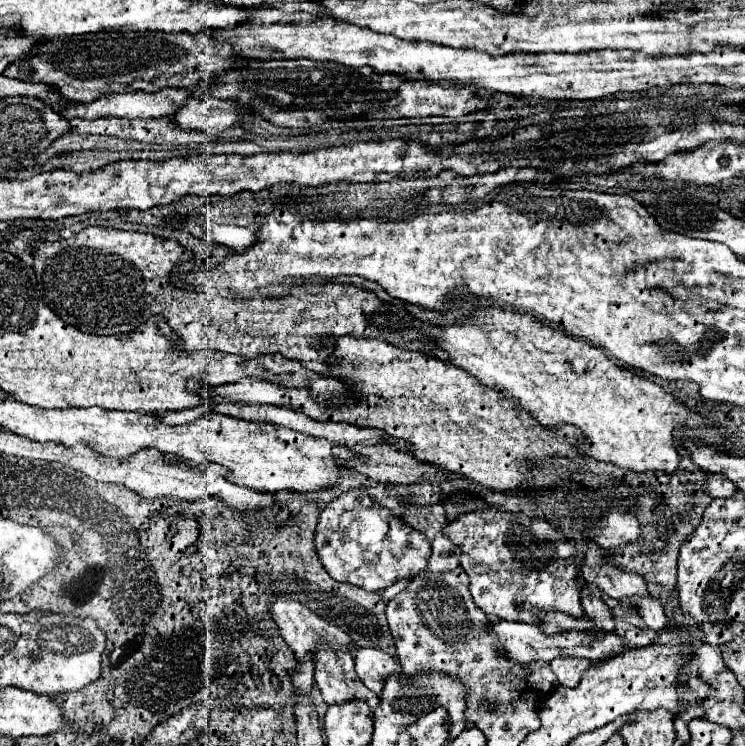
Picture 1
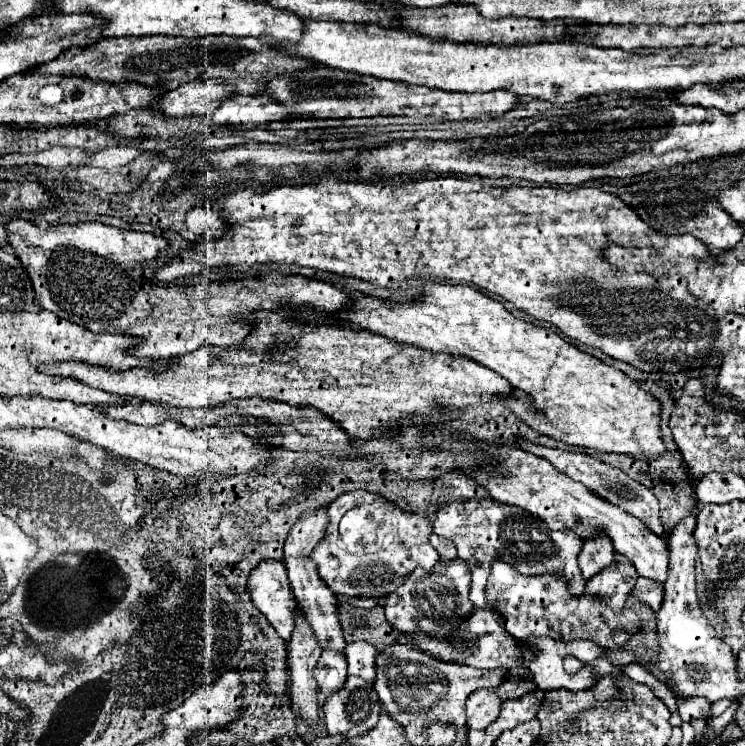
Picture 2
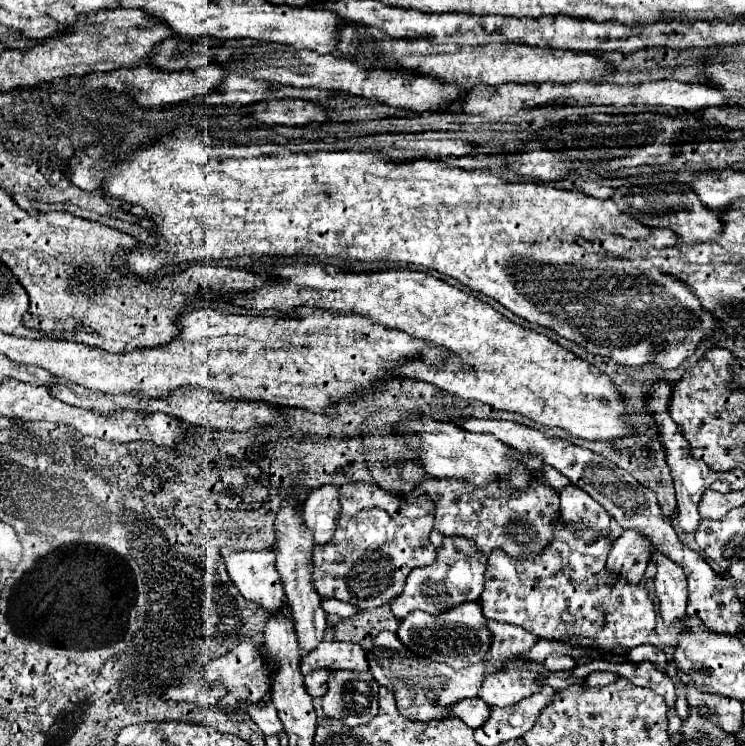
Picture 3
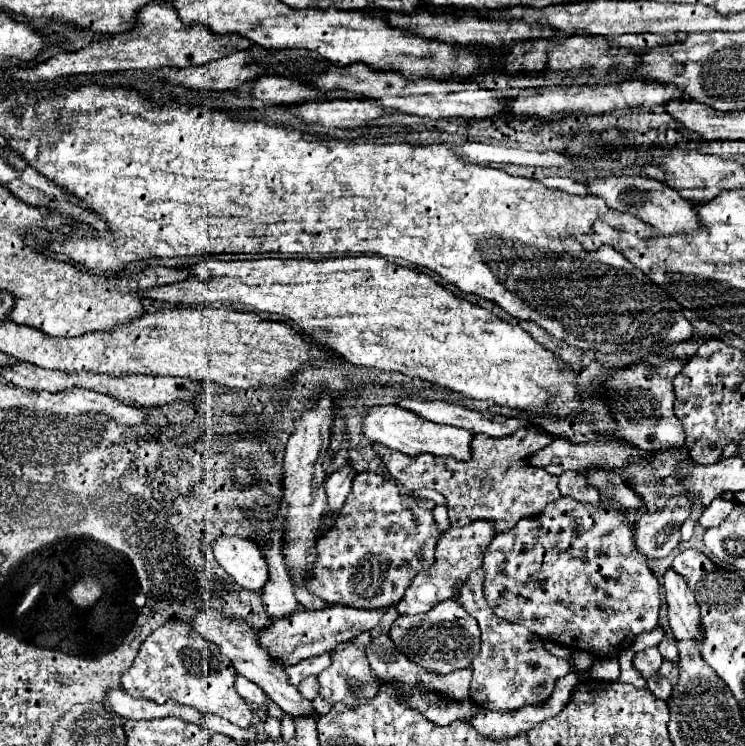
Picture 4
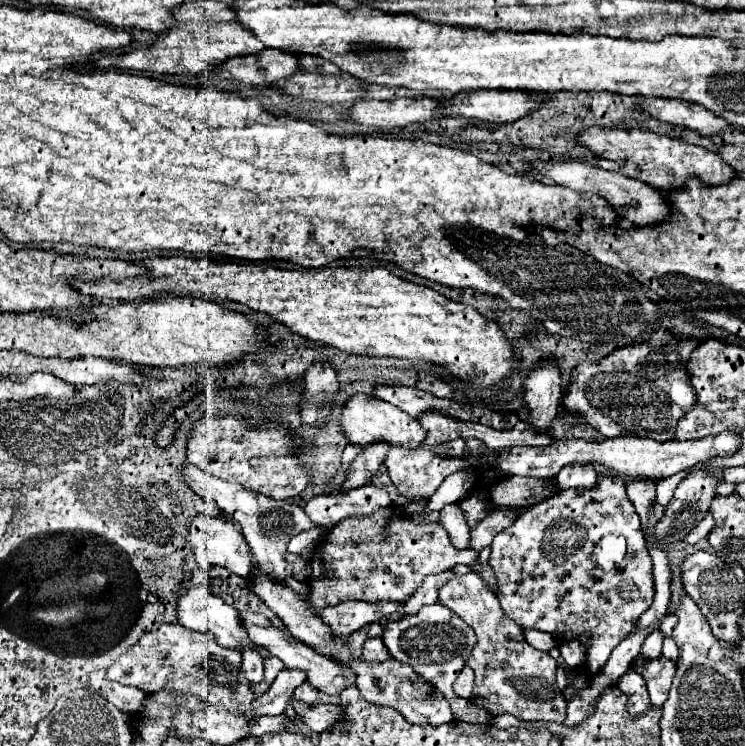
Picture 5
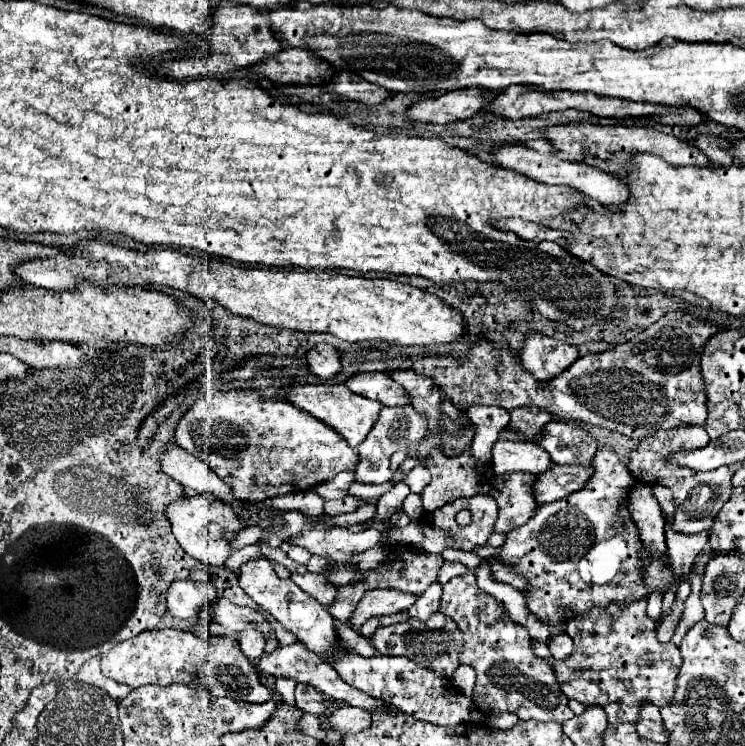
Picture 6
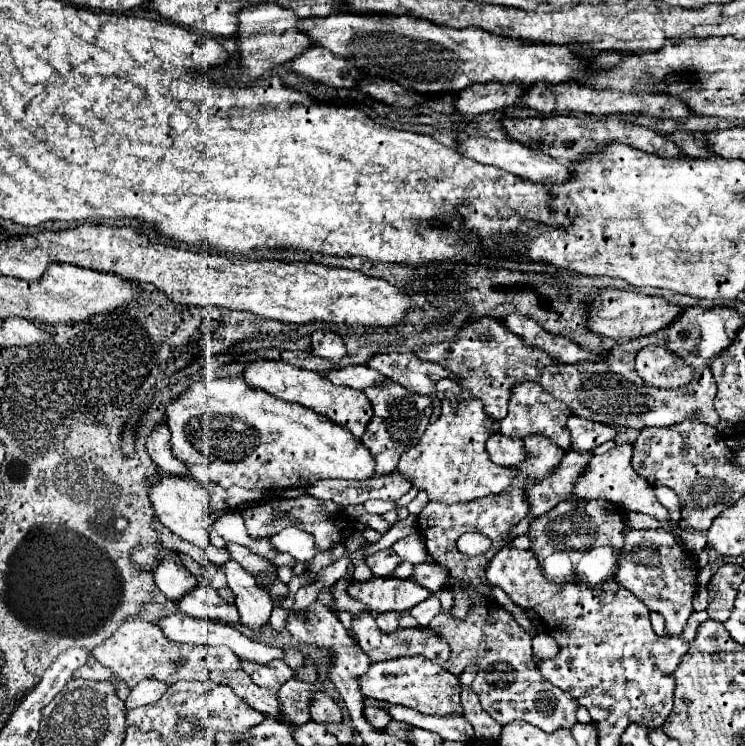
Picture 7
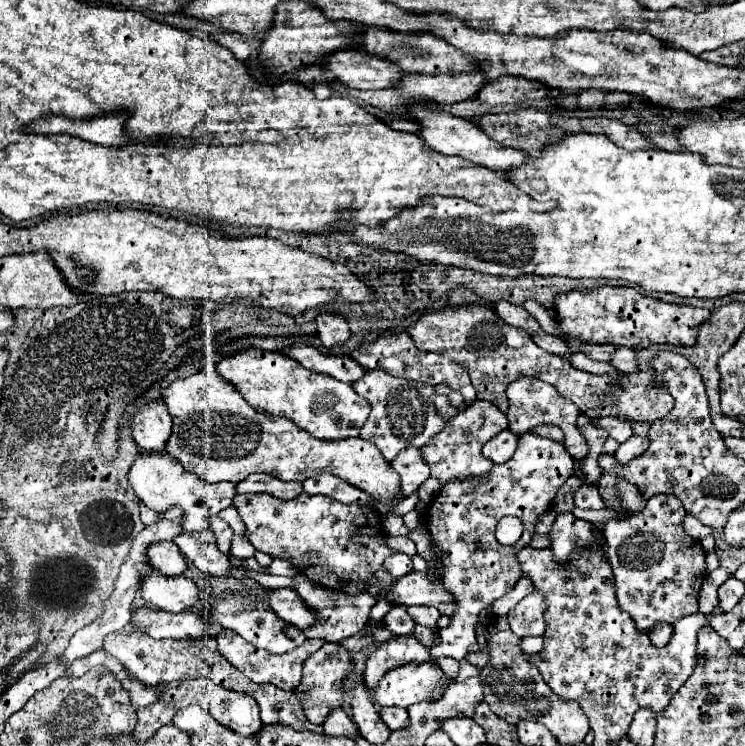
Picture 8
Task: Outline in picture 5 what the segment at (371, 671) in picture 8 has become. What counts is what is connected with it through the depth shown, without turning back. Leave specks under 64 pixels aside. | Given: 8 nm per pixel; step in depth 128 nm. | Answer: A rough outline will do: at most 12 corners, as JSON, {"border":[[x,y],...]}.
{"border":[[442,604],[382,630],[410,664],[452,704],[456,720],[490,724],[452,690],[476,644]]}

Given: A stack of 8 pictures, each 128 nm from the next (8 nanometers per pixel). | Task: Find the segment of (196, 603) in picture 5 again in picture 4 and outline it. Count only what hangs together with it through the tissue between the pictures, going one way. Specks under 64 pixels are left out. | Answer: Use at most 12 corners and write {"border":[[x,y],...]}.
{"border":[[218,610],[192,628],[286,714],[318,716],[260,644],[262,630]]}

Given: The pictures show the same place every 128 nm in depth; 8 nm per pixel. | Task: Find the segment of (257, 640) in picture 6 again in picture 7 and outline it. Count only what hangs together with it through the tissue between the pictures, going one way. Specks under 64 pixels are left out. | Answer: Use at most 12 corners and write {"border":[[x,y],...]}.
{"border":[[238,562],[218,566],[234,592],[242,624],[264,632],[270,596]]}

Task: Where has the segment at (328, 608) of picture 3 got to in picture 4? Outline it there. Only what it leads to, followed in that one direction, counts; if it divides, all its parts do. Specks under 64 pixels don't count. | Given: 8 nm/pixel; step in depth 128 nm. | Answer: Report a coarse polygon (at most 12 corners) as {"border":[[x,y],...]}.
{"border":[[305,587],[294,592],[296,600],[308,610],[326,604]]}

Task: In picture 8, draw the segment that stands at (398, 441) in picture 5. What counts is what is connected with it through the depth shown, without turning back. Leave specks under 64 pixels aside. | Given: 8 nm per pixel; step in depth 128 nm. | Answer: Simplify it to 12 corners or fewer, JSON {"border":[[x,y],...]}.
{"border":[[282,352],[214,370],[254,410],[320,440],[358,436],[368,400]]}

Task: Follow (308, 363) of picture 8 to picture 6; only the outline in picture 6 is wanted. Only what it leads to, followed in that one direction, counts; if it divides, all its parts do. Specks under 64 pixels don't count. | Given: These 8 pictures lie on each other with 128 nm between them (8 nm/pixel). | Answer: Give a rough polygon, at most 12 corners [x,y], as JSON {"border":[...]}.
{"border":[[360,372],[344,382],[384,406],[408,404],[408,394],[384,372]]}

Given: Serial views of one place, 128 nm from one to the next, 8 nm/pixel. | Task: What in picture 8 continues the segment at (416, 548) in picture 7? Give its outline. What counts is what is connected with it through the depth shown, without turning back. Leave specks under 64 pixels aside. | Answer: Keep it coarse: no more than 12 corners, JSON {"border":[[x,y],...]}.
{"border":[[388,536],[396,552],[416,554],[416,544],[408,536]]}

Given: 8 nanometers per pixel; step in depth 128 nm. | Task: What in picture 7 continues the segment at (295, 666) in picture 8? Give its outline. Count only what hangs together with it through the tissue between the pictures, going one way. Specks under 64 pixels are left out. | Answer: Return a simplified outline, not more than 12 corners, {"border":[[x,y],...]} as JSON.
{"border":[[240,660],[262,688],[280,688],[294,676],[284,660],[268,664]]}

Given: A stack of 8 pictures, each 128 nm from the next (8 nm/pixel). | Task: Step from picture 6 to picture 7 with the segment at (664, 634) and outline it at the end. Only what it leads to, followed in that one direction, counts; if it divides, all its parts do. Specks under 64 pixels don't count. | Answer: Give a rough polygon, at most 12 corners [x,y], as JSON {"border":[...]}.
{"border":[[626,530],[614,580],[682,632],[698,560],[668,530]]}

